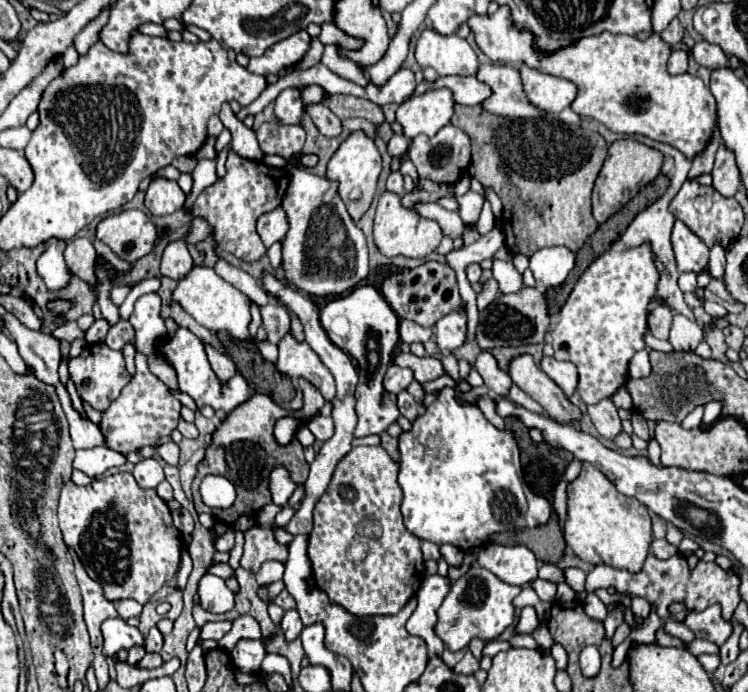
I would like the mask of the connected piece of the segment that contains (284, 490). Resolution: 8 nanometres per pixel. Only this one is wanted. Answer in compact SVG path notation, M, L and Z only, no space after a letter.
M276 465L276 469L272 469L268 489L270 489L272 501L274 501L276 505L286 505L296 487L298 487L298 485L288 477L288 469L284 469L282 465Z

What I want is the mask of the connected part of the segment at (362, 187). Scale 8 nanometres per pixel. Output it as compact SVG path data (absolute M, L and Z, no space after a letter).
M352 131L336 149L336 153L332 155L332 159L328 161L328 171L326 177L332 181L338 181L338 193L340 197L346 201L346 209L350 213L350 217L354 221L358 221L370 207L372 199L374 199L374 191L376 191L376 181L382 169L382 159L380 153L374 145L374 139L370 139L364 131Z

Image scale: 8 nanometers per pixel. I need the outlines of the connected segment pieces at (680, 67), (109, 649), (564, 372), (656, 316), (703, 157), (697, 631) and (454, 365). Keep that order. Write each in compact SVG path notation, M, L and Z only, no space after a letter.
M674 51L668 59L668 73L680 75L680 73L686 73L686 69L688 69L688 53L686 51Z
M106 619L102 623L102 635L104 635L104 655L112 657L120 649L132 649L132 647L144 647L144 637L136 627L130 627L124 619Z
M544 357L540 369L566 393L566 397L572 397L578 381L576 365L572 365L570 361L556 361L554 357Z
M658 305L652 313L650 313L650 331L656 339L668 339L670 333L670 325L672 325L672 313L668 307Z
M714 129L714 135L712 135L708 147L704 149L704 153L700 153L700 155L692 161L692 169L690 169L690 173L688 173L688 181L694 181L694 179L698 179L700 175L712 171L714 153L716 153L716 149L718 149L718 139L720 139L720 133L718 133L718 129Z
M710 605L704 611L692 611L684 621L696 637L716 643L718 647L730 637L730 621L724 621L718 613L718 605Z
M446 355L442 359L442 367L444 367L444 373L450 375L456 381L456 385L458 385L460 383L460 375L458 375L458 361L456 361L456 357L454 355Z

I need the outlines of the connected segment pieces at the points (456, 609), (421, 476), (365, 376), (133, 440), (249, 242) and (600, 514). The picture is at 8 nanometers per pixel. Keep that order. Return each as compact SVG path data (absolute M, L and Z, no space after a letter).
M472 565L468 573L464 573L446 595L444 603L438 609L438 623L434 627L434 633L442 639L442 643L454 653L460 649L466 649L468 643L478 637L484 643L494 641L506 627L510 627L516 619L516 607L512 605L512 599L522 591L522 587L508 585L500 581L494 573L488 569L482 569L480 565Z
M450 387L442 389L438 399L412 423L410 433L400 435L400 475L404 491L402 515L406 529L418 539L436 545L456 545L458 549L480 547L492 533L504 533L526 527L526 497L518 477L518 445L510 431L498 431L476 405L458 403Z
M362 285L350 291L348 295L330 301L322 309L320 321L330 341L358 361L358 377L360 377L358 387L356 387L358 425L354 429L354 437L384 433L400 417L396 395L384 393L384 385L382 385L386 369L392 363L394 347L398 345L398 339L400 339L396 313L372 285Z
M136 353L136 373L132 381L122 389L120 397L102 413L100 431L106 439L106 445L118 453L130 453L146 445L154 445L160 437L170 435L180 419L180 401L170 393L170 389L150 373L146 357Z
M230 151L226 161L226 177L204 189L192 207L192 213L196 217L204 217L214 227L218 247L242 261L258 261L262 255L266 255L266 247L256 233L256 219L282 203L282 189L270 175L266 175L266 171L266 165L242 159L240 155Z
M590 463L582 465L582 473L576 481L568 483L568 513L564 521L566 545L584 561L592 565L610 565L614 569L626 569L638 573L650 553L652 523L648 509L634 497L626 497L616 491L612 481L604 477Z

